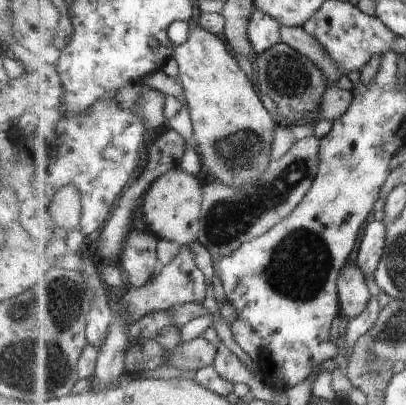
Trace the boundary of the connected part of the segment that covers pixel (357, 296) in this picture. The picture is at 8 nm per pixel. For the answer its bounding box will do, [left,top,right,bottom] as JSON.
[339,266,373,320]

